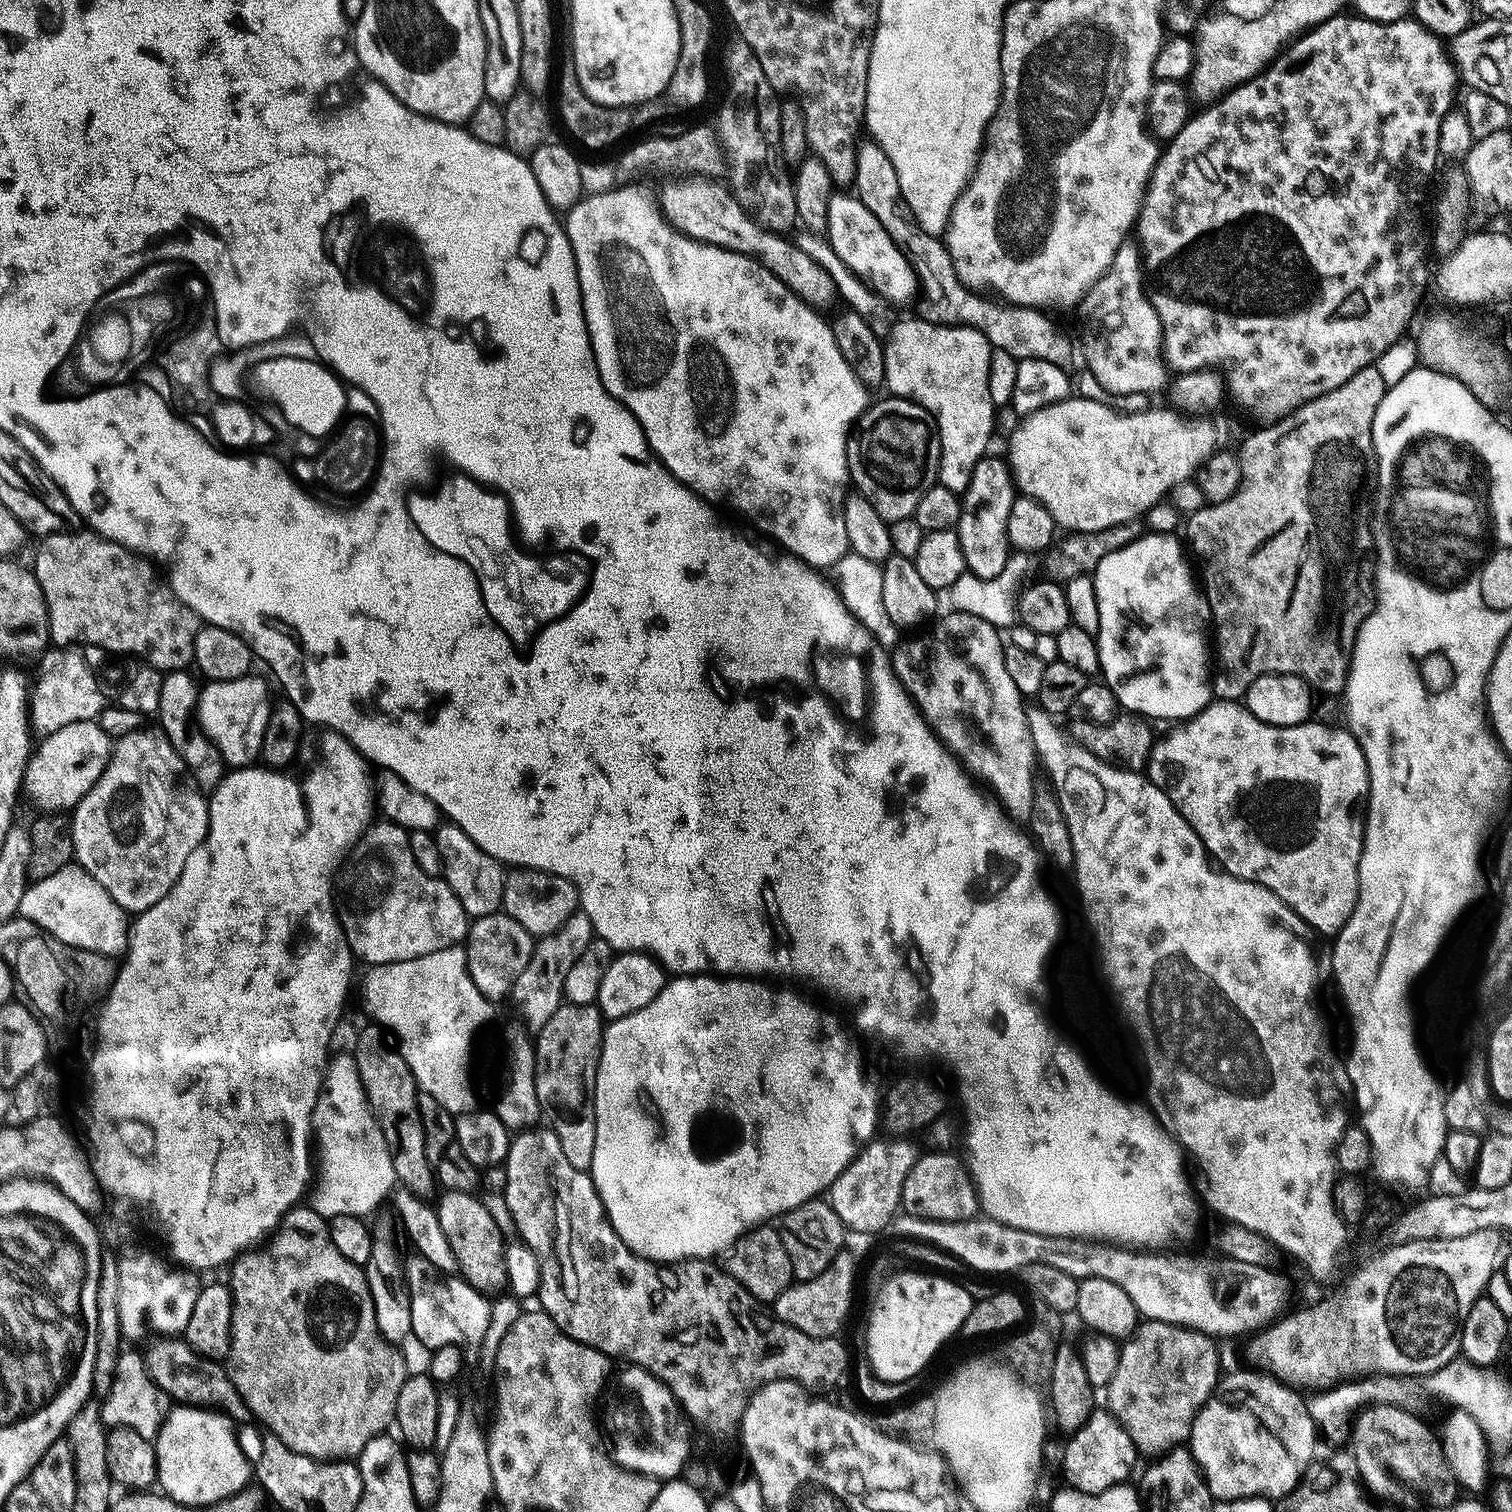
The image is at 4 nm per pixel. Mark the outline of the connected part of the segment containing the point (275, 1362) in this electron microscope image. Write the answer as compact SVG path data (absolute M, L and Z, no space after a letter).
M310 1206L300 1207L289 1208L263 1243L241 1252L231 1265L232 1337L226 1357L226 1365L228 1364L226 1376L235 1395L244 1399L245 1406L268 1427L267 1431L283 1442L289 1450L321 1462L348 1462L353 1458L359 1458L362 1450L374 1437L385 1435L389 1431L388 1427L390 1429L393 1427L398 1394L410 1375L410 1369L404 1365L404 1356L396 1349L399 1347L380 1333L376 1321L376 1307L372 1301L365 1269L350 1262L334 1247L334 1242L330 1239L328 1220L325 1217L317 1214Z

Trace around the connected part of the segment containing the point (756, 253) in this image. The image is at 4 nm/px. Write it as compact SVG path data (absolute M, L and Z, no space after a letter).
M688 178L683 182L676 182L668 192L668 208L666 204L666 219L677 232L684 233L691 240L699 240L705 244L715 244L717 248L727 248L729 252L741 252L743 256L750 256L753 260L760 261L769 272L774 273L785 286L792 291L798 299L803 300L810 308L825 310L838 300L836 283L806 254L800 249L799 243L783 240L780 236L775 236L775 231L760 227L755 220L750 219L742 206L736 201L731 191L723 183L717 182L712 178Z

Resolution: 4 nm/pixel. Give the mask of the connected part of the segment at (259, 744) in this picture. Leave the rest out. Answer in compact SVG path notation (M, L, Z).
M249 674L240 680L213 680L205 683L198 692L194 715L199 723L200 731L220 751L220 757L223 758L225 765L231 766L233 769L251 765L255 761L252 759L255 756L257 759L264 747L264 731L266 730L270 705L268 705L265 686L254 677L255 675Z

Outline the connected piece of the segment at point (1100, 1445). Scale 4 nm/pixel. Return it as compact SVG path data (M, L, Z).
M1107 1410L1093 1411L1091 1418L1079 1431L1071 1435L1072 1440L1064 1448L1064 1476L1067 1487L1086 1494L1102 1494L1115 1484L1129 1479L1132 1467L1138 1461L1138 1453L1130 1434L1117 1422L1116 1417Z

